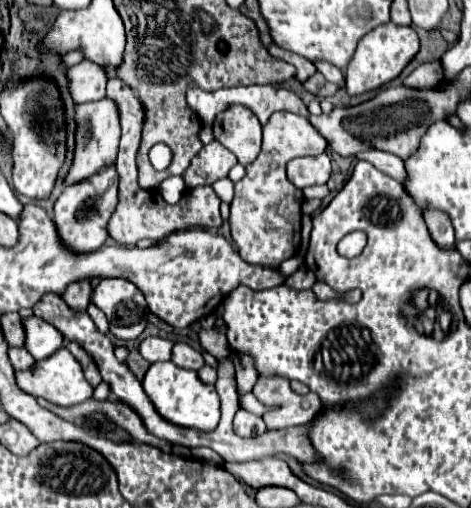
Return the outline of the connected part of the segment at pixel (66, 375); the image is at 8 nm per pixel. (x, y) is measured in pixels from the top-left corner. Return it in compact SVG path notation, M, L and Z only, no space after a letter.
M66 347L60 349L56 355L50 355L48 359L34 363L34 367L26 371L16 371L16 383L22 391L34 397L44 397L46 401L62 407L78 405L90 399L94 393L94 387L90 387L90 383L86 383L86 377L82 375L82 365L78 363L78 359L74 359L74 355Z

